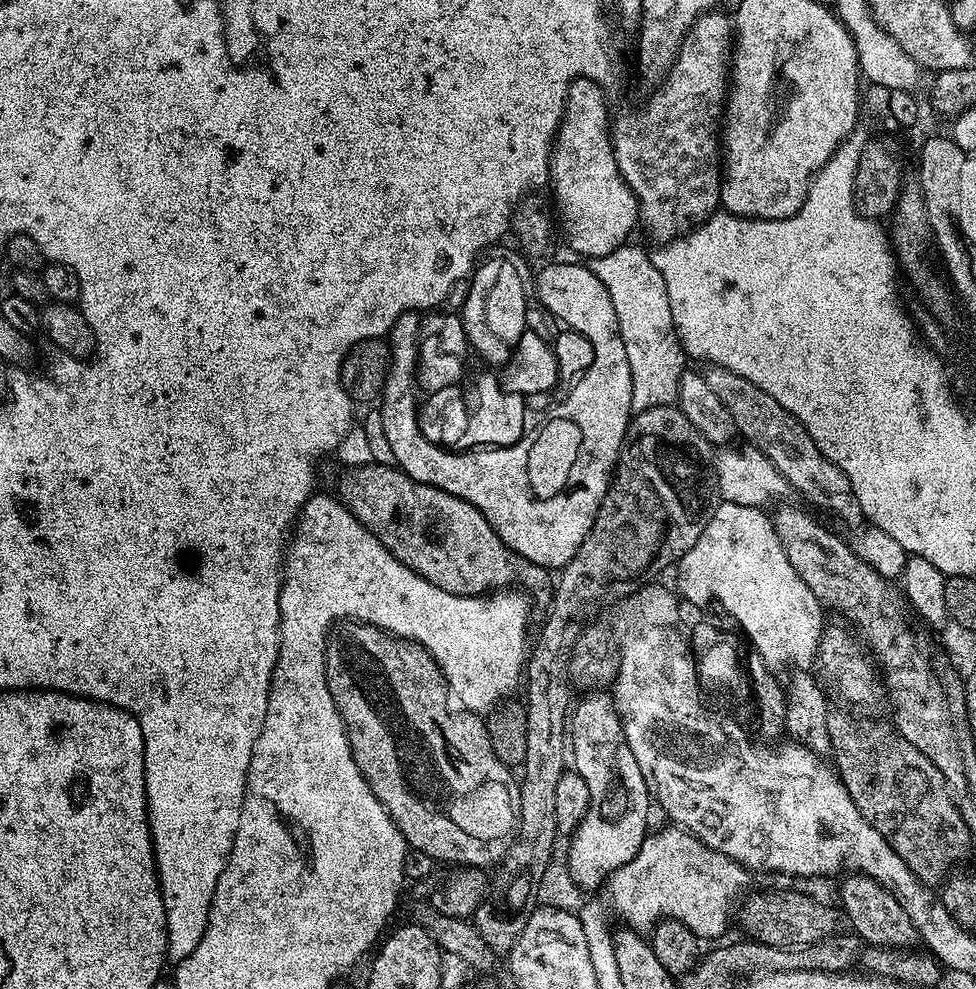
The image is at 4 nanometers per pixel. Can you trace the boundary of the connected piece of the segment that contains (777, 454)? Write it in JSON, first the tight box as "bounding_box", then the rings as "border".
{"bounding_box":[705,367,861,524],"border":[[[717,367],[708,371],[705,380],[734,418],[737,433],[742,438],[744,436],[751,447],[756,447],[779,470],[789,489],[801,492],[810,503],[817,504],[824,512],[833,512],[848,524],[861,523],[858,498],[850,486],[850,478],[835,462],[826,458],[822,450],[818,450],[814,438],[804,429],[804,424],[798,422],[798,418],[774,402],[766,390],[758,390],[758,386],[741,375]]]}

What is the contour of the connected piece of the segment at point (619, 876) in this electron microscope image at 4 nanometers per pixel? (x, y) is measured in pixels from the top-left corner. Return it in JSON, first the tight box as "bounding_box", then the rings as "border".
{"bounding_box":[606,826,749,942],"border":[[[667,826],[661,832],[653,831],[645,835],[642,846],[626,866],[622,866],[606,885],[606,892],[612,895],[612,904],[616,912],[632,930],[648,930],[661,920],[681,920],[701,941],[708,942],[720,936],[728,928],[728,907],[732,899],[748,884],[749,869],[734,862],[726,854],[706,846],[691,832],[679,826]]]}

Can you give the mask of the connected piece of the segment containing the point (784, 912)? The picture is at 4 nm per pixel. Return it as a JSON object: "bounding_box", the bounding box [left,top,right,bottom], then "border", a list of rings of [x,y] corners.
{"bounding_box":[740,888,836,948],"border":[[[776,888],[773,892],[756,892],[740,908],[740,924],[745,933],[760,944],[785,948],[799,944],[815,944],[817,940],[833,935],[836,928],[835,907],[815,904],[804,892],[792,888]]]}

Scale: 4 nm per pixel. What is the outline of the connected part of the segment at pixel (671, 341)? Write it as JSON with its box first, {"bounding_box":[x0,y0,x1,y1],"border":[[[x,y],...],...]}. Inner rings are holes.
{"bounding_box":[586,242,686,413],"border":[[[632,242],[621,245],[620,248],[610,250],[610,254],[602,254],[601,257],[594,257],[587,261],[586,266],[598,278],[598,282],[602,282],[602,286],[606,286],[606,290],[610,294],[610,302],[614,302],[614,314],[618,314],[618,322],[620,323],[620,333],[622,334],[622,342],[626,345],[626,358],[630,358],[630,378],[632,379],[632,411],[633,413],[645,412],[651,408],[658,406],[672,406],[679,401],[680,398],[680,379],[686,370],[686,353],[684,347],[680,345],[680,339],[676,333],[674,326],[674,318],[670,314],[670,298],[666,294],[666,282],[662,282],[662,274],[658,274],[658,266],[654,266],[651,255],[640,248],[635,248]]]}

